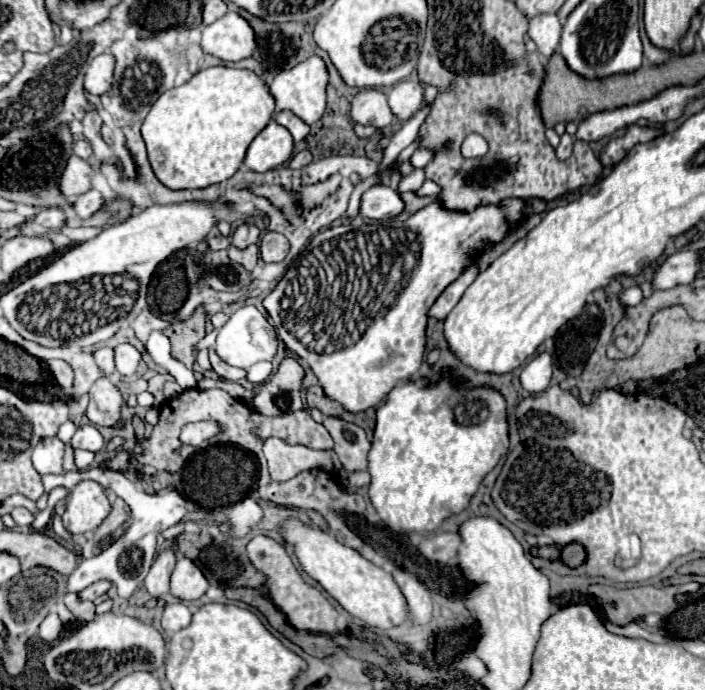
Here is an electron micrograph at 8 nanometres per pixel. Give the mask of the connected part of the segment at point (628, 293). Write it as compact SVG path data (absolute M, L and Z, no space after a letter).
M632 286L632 288L626 288L622 294L620 294L620 300L624 300L626 306L638 306L642 302L642 290L638 286Z

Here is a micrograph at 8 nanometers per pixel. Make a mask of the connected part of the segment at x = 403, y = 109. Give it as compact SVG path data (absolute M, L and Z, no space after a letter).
M404 80L392 86L388 92L388 106L398 120L408 120L422 106L422 84L416 80Z

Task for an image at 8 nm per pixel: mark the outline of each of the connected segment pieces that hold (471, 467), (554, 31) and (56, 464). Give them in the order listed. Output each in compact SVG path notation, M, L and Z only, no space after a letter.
M442 374L442 378L436 380L434 386L430 386L430 380L424 378L414 378L408 382L398 384L396 388L390 390L386 402L376 410L376 430L374 430L374 442L368 454L368 472L370 472L370 502L376 508L380 520L384 522L384 526L392 532L404 532L408 536L418 534L418 536L426 536L432 534L446 518L450 518L452 514L460 514L472 500L472 496L476 494L480 482L484 480L484 476L498 464L498 460L502 458L502 454L508 452L508 422L506 422L506 400L500 392L496 390L482 390L482 388L474 388L474 390L452 390L452 382L448 380L448 374Z
M540 14L530 20L530 30L528 36L534 40L538 46L538 52L544 58L550 58L558 46L560 46L560 32L562 32L562 22L558 20L556 14Z
M44 438L32 454L32 464L38 474L62 474L64 442L58 438Z

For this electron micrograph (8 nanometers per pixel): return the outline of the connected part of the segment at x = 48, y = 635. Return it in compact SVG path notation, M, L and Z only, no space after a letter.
M48 614L48 616L44 618L44 622L40 624L40 638L42 638L44 642L54 642L54 640L58 638L60 630L62 630L62 624L60 624L58 614Z

